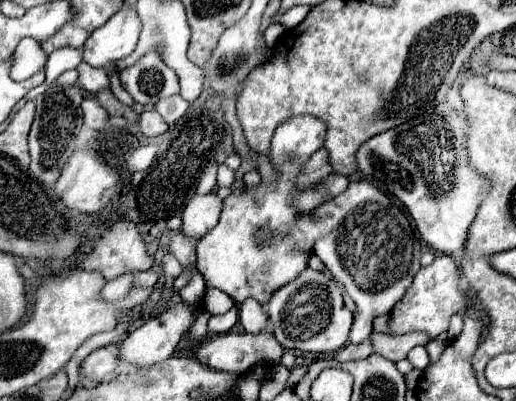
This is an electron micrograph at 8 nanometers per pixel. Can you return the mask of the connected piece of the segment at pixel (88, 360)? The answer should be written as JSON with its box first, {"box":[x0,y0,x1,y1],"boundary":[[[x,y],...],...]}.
{"box":[81,343,119,383],"boundary":[[[111,343],[107,347],[95,349],[91,355],[85,357],[85,361],[81,363],[81,369],[85,373],[85,377],[91,383],[101,383],[101,379],[111,373],[115,367],[119,367],[119,357],[117,357],[117,345]]]}

